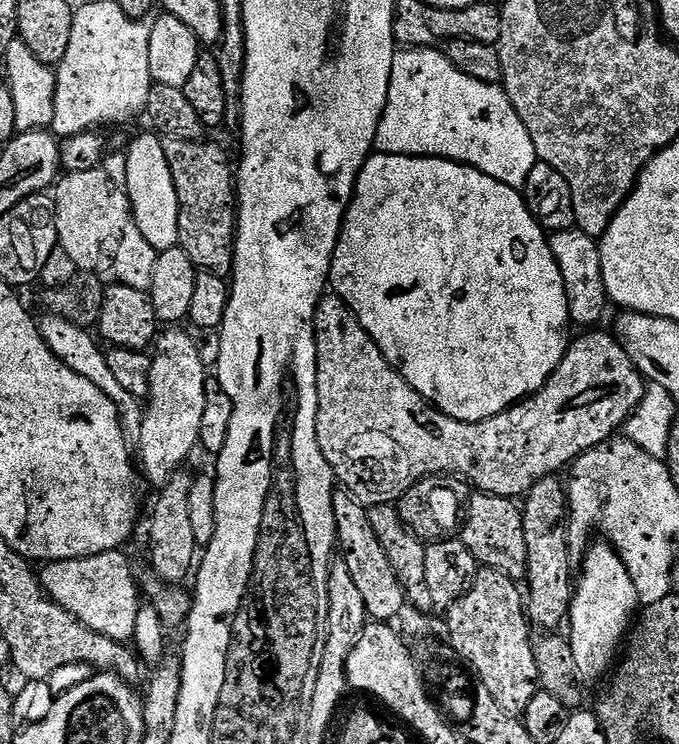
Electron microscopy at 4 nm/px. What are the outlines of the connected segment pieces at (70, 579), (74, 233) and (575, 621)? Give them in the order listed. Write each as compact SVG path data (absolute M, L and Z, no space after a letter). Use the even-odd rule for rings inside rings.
M123 551L103 552L93 556L83 556L77 560L54 560L43 565L39 573L40 583L48 591L48 596L58 602L66 609L78 622L82 622L90 630L98 634L106 634L106 638L114 638L121 642L128 642L135 634L135 618L138 609L136 602L136 584L132 581L132 568L128 565L128 560L124 557Z
M99 168L94 171L76 171L65 173L55 185L53 200L56 203L56 225L59 232L59 247L66 250L66 254L74 259L79 271L92 274L100 267L107 267L117 253L118 246L124 237L124 232L130 227L131 208L127 191L106 172Z
M593 543L589 547L582 561L584 569L581 572L579 569L570 609L570 623L572 622L570 641L578 669L583 679L588 682L598 679L608 667L608 671L613 667L629 635L630 621L638 612L636 587L622 558L611 543L599 543Z

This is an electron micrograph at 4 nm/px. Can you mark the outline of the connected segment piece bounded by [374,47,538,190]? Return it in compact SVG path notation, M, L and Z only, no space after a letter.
M435 47L397 51L386 110L378 122L377 153L436 156L469 164L482 174L517 190L523 189L538 162L534 142L499 83L487 84L463 73Z

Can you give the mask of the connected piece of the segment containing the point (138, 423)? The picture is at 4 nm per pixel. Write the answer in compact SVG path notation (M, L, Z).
M51 314L44 316L43 319L39 319L38 326L39 333L42 334L42 338L48 348L64 365L70 367L70 370L74 370L76 374L89 379L90 382L94 383L98 389L102 390L114 402L119 412L123 436L130 446L138 445L145 411L143 403L139 397L130 394L128 390L123 389L119 385L119 381L115 380L115 375L111 372L110 366L106 362L105 351L99 348L92 336L93 333L89 329L78 327L68 319L62 319L60 316L53 316Z

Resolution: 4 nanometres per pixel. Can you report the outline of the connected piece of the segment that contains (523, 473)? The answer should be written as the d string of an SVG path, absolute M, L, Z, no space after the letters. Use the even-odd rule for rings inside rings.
M325 294L321 298L319 306L316 307L316 377L318 378L316 437L318 438L318 446L322 450L326 462L332 467L333 477L339 483L341 480L344 483L341 485L365 506L396 504L415 483L424 477L439 477L441 474L445 474L444 472L453 472L456 476L465 476L473 484L473 489L482 492L509 498L524 498L540 479L563 473L563 468L565 471L579 456L586 454L591 448L606 444L613 439L625 427L625 424L632 416L632 412L643 400L646 381L634 366L632 359L626 354L623 344L616 339L611 331L596 331L600 330L585 331L580 334L584 336L578 337L577 340L575 337L569 343L566 354L562 358L560 365L554 370L554 374L544 383L544 387L537 390L533 396L521 400L518 404L511 405L504 412L499 412L494 418L455 420L447 416L445 412L440 411L440 409L433 408L428 401L422 398L422 394L418 394L418 390L414 390L410 386L410 382L406 382L406 378L402 378L400 371L385 358L382 350L370 338L370 334L366 334L366 330L358 322L358 318L348 308L348 304L342 297L335 294Z

